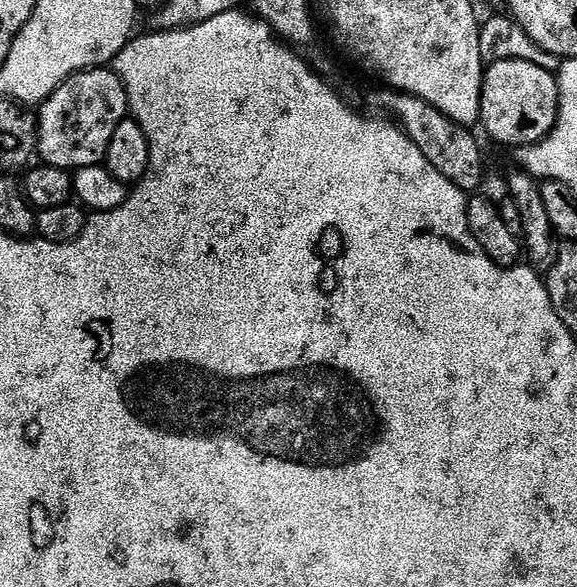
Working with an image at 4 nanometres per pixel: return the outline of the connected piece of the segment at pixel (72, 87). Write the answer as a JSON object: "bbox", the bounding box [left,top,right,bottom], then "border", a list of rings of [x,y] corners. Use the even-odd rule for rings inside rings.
{"bbox":[37,67,128,171],"border":[[[92,67],[75,73],[57,91],[48,95],[37,109],[38,118],[38,156],[49,165],[56,165],[59,169],[74,171],[96,159],[102,158],[109,147],[109,139],[113,139],[113,131],[128,116],[127,89],[123,85],[123,78],[111,67]]]}

